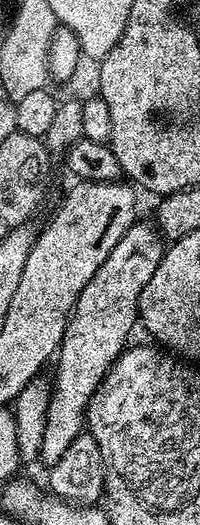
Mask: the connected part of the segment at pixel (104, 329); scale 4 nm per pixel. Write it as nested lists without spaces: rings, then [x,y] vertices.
[[[136,222],[113,246],[109,258],[101,262],[97,274],[85,282],[85,290],[77,298],[63,341],[54,361],[55,384],[50,385],[51,401],[45,418],[45,434],[41,437],[39,460],[50,466],[57,462],[69,444],[85,428],[85,413],[93,394],[99,389],[107,371],[115,365],[119,355],[128,347],[127,339],[139,324],[139,303],[145,282],[153,278],[153,270],[161,262],[165,240],[154,223]]]

